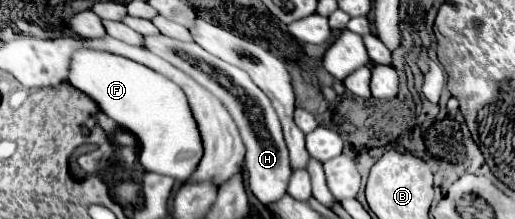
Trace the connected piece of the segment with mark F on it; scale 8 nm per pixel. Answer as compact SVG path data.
M80 50L72 58L68 82L90 96L120 128L136 136L140 164L146 172L172 176L180 182L190 178L202 158L202 140L198 138L198 126L194 126L186 94L172 80L130 58L100 50Z

